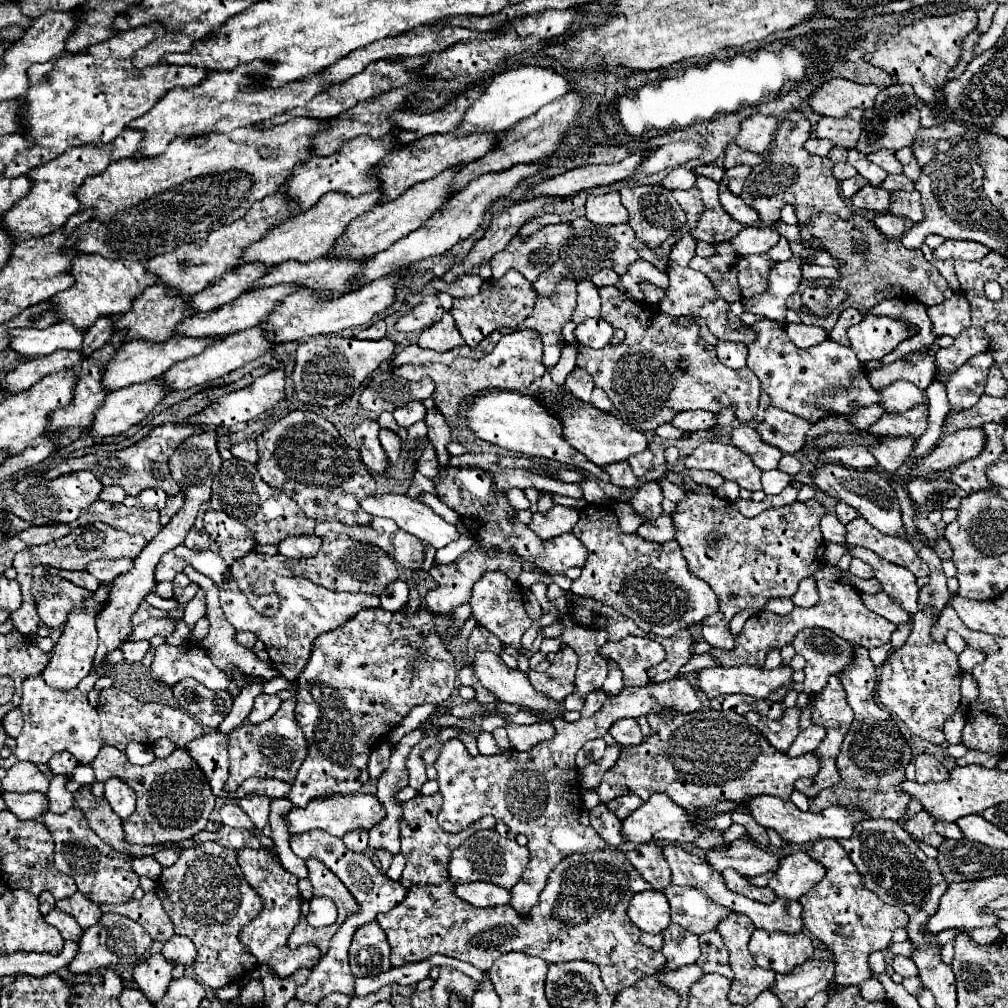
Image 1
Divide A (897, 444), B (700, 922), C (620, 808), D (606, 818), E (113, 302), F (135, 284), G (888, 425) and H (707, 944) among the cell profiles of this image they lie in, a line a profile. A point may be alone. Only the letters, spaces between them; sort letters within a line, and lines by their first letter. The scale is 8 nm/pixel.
A
B
C
D
E F
G
H

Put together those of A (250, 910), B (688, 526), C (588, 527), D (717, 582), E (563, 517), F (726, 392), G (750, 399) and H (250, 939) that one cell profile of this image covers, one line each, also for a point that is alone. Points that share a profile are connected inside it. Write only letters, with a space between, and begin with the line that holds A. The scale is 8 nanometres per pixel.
A
B D
C
E
F G
H

